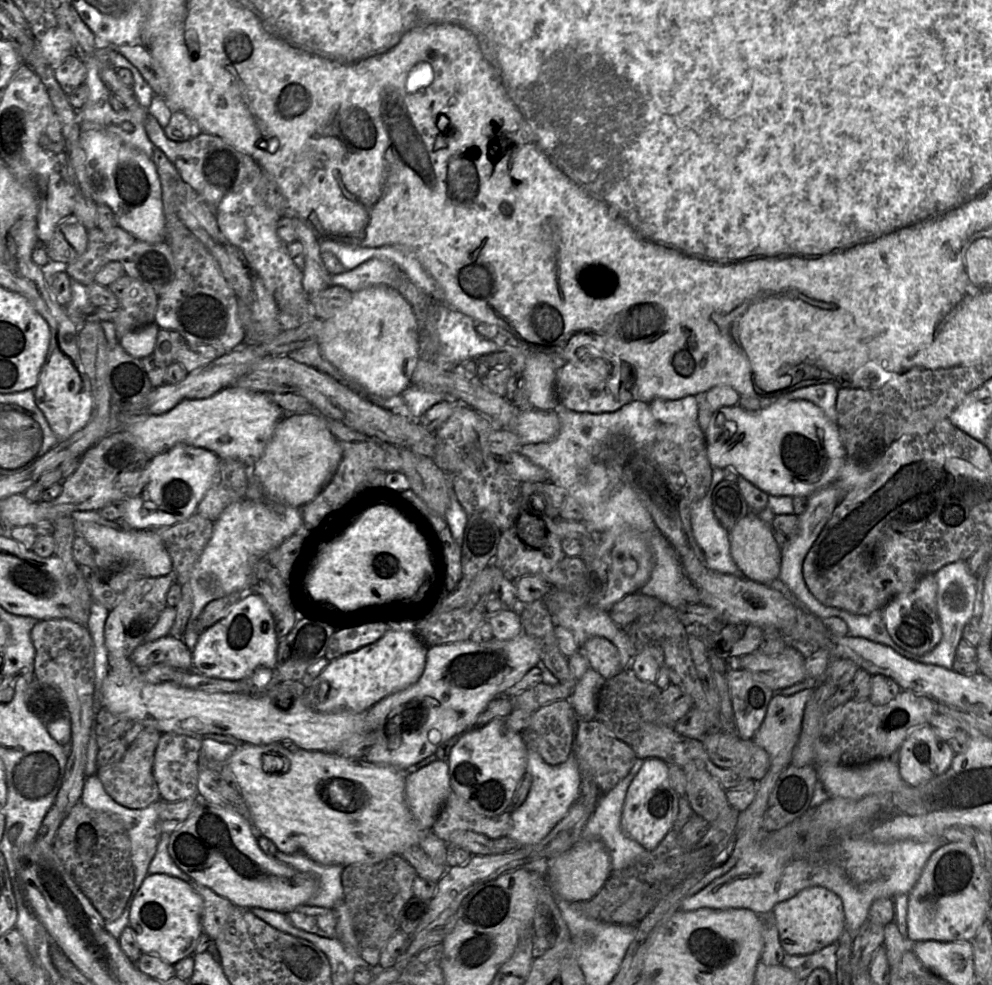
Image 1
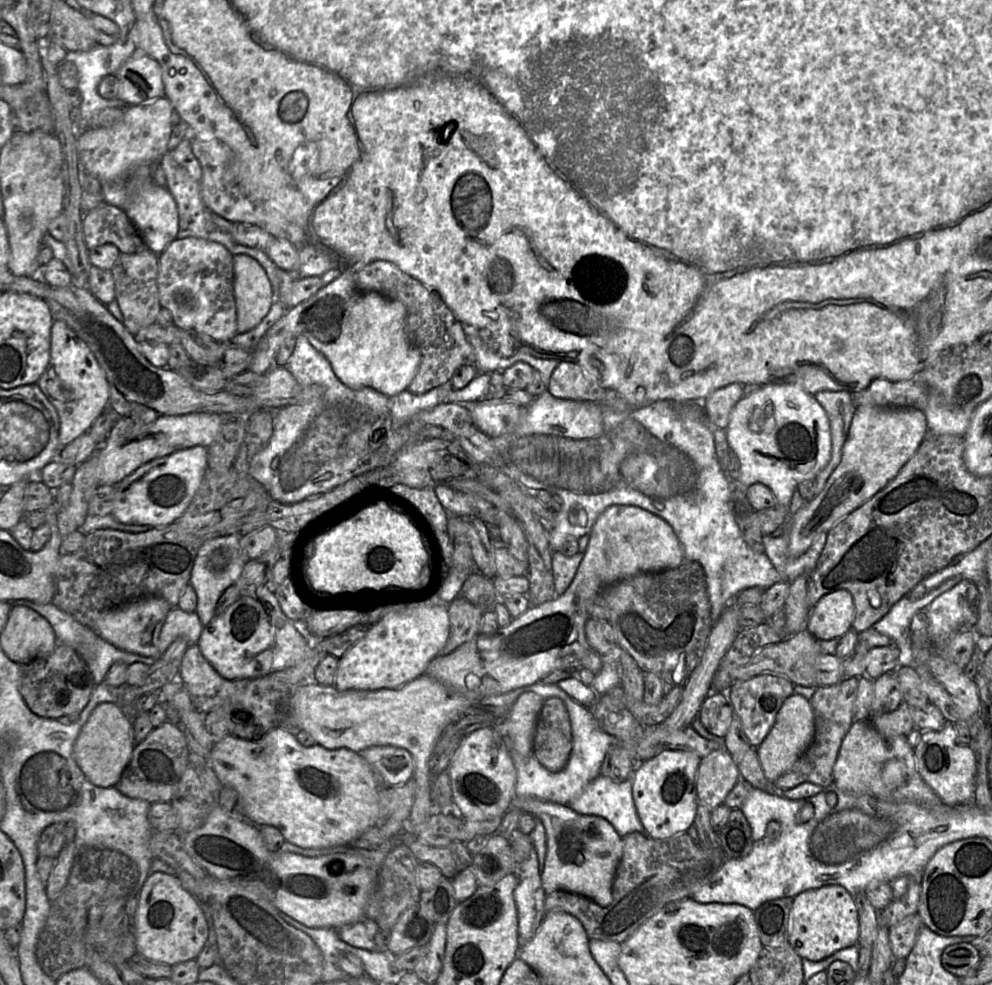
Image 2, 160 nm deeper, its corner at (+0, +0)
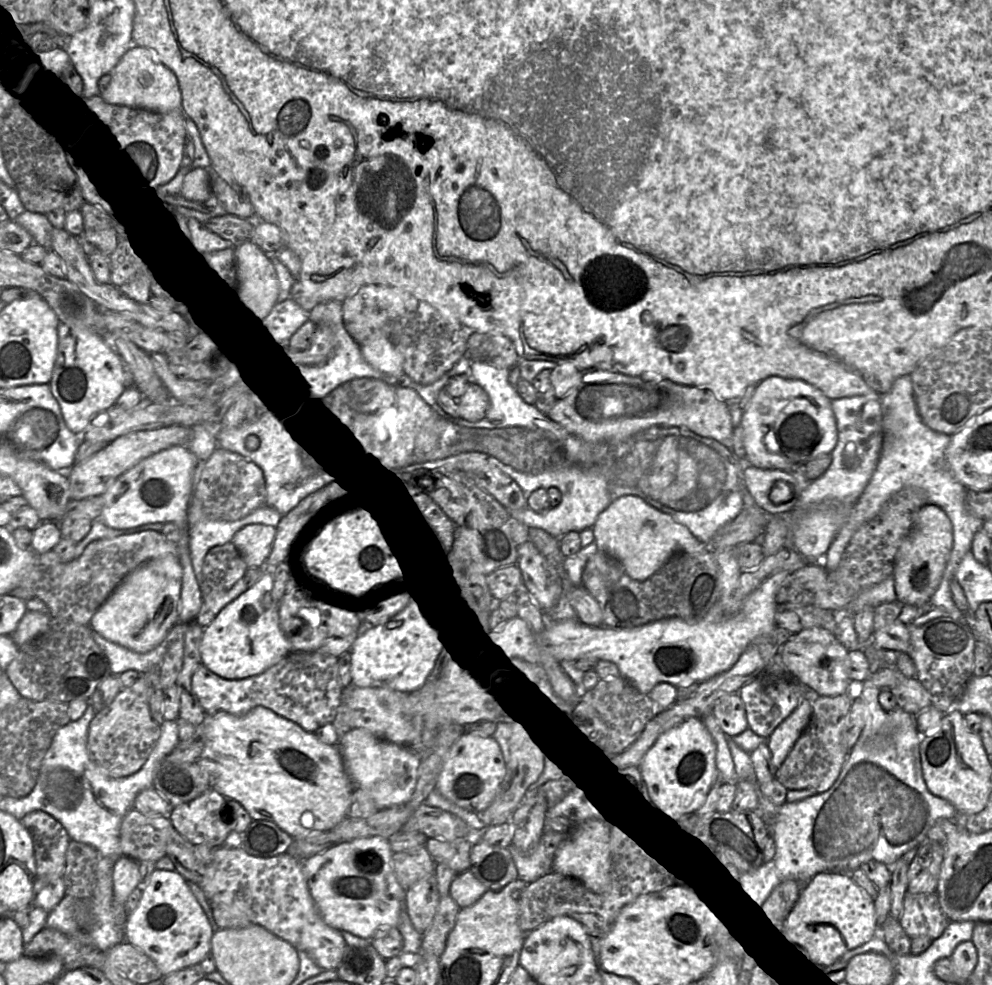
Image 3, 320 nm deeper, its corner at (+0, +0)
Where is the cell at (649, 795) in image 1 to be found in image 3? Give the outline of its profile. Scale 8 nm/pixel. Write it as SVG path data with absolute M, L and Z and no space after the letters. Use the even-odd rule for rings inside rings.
M689 718L662 733L643 757L640 766L641 785L644 784L649 798L660 817L693 814L704 802L706 795L719 778L715 762L716 747L701 718Z

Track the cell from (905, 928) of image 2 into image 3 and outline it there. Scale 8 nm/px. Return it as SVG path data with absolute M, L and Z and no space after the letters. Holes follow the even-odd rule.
M936 892L907 893L899 921L911 939L925 936L932 940L939 938L950 923L941 910Z

